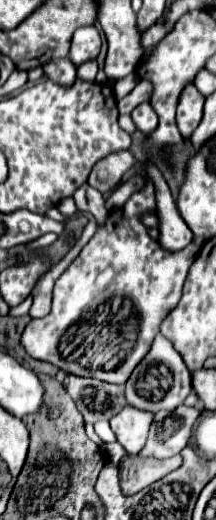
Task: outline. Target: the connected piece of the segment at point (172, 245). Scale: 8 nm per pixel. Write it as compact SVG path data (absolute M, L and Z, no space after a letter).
M145 162L147 174L157 190L157 218L159 218L159 244L169 250L169 252L179 252L183 250L191 240L193 234L189 226L183 222L183 218L177 212L175 200L169 192L169 186L159 172L159 168L153 162Z

